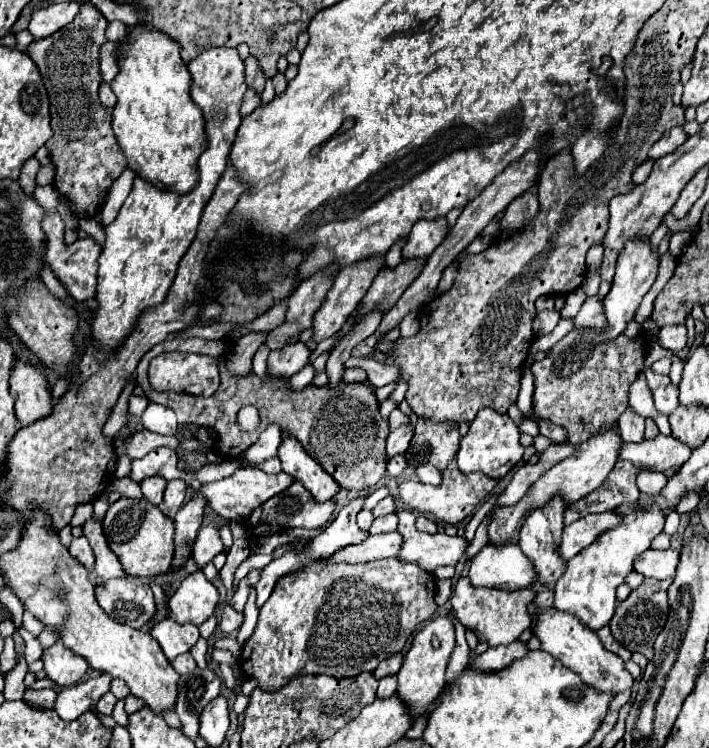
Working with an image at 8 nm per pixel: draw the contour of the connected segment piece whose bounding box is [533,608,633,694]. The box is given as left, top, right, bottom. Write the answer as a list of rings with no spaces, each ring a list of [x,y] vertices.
[[[553,608],[543,610],[533,632],[541,640],[541,650],[549,652],[553,658],[563,662],[563,666],[577,672],[581,676],[581,680],[585,684],[589,684],[591,688],[595,688],[597,692],[619,694],[625,688],[633,688],[633,676],[625,670],[623,660],[619,660],[619,656],[615,656],[613,652],[605,650],[603,644],[599,642],[597,634],[593,630],[589,630],[587,626],[583,626],[575,616],[571,616],[567,612],[557,612]]]

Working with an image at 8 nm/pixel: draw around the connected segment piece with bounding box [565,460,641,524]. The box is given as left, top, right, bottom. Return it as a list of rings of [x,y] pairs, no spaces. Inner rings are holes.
[[[619,460],[601,488],[583,496],[565,510],[565,524],[571,524],[587,514],[615,510],[621,504],[633,504],[641,494],[635,482],[637,474],[639,470],[633,464]]]

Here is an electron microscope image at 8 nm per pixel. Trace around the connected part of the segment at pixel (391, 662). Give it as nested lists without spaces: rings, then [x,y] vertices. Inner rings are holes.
[[[395,654],[395,656],[383,660],[383,662],[377,666],[375,672],[373,672],[373,676],[375,676],[375,680],[381,680],[381,678],[385,678],[385,676],[397,674],[399,668],[401,668],[401,654]]]

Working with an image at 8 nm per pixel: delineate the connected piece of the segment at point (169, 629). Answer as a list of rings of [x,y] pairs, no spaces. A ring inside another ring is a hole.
[[[173,618],[161,620],[153,626],[151,636],[159,642],[167,660],[175,660],[179,654],[189,652],[189,648],[197,642],[199,630],[193,624],[177,624]]]

